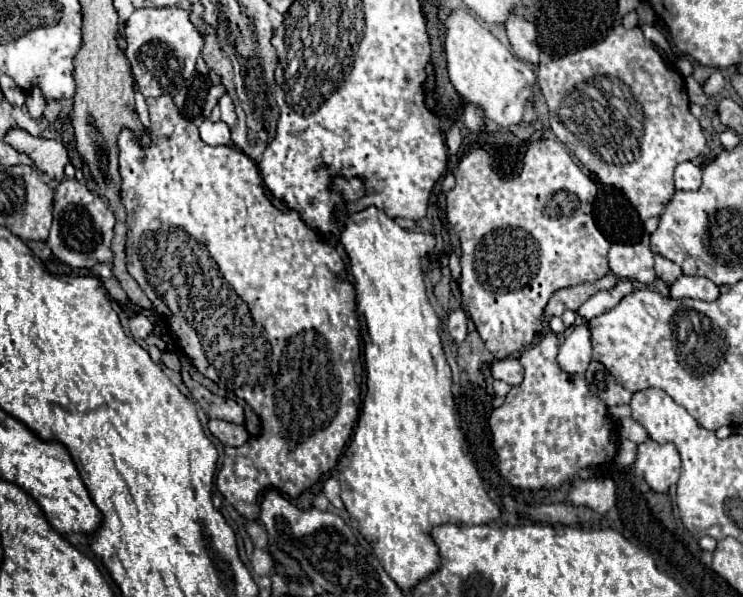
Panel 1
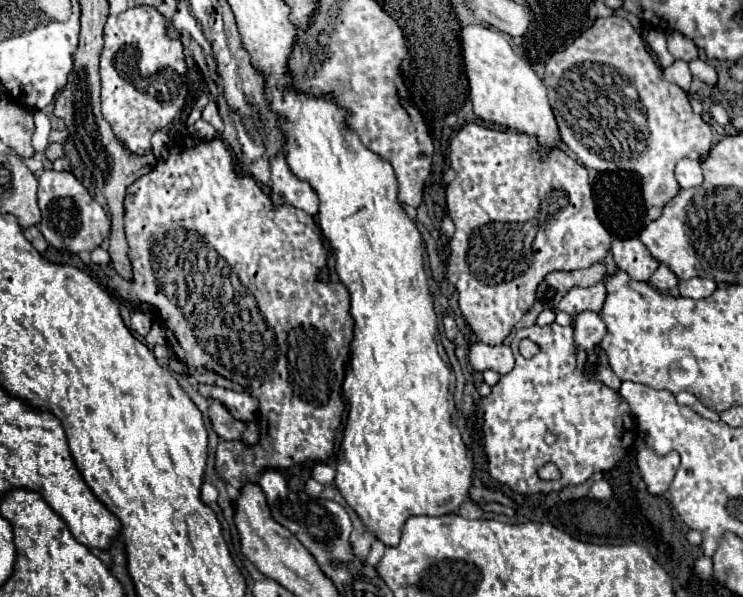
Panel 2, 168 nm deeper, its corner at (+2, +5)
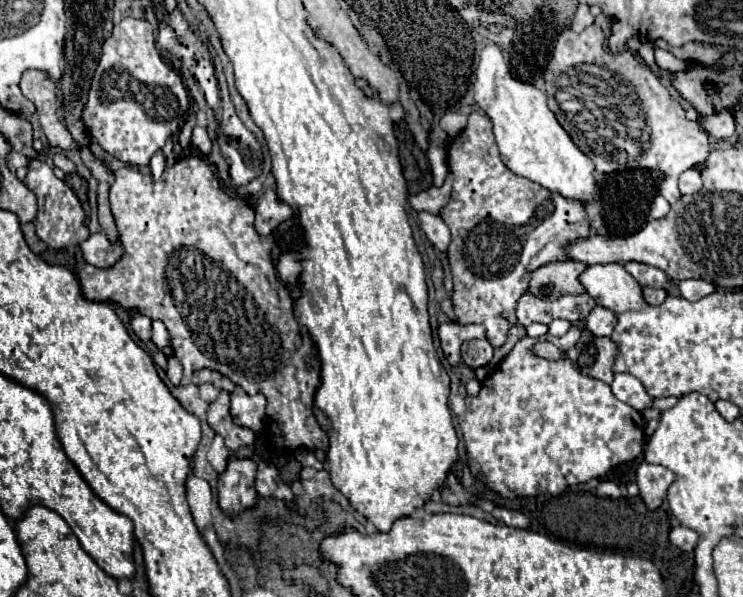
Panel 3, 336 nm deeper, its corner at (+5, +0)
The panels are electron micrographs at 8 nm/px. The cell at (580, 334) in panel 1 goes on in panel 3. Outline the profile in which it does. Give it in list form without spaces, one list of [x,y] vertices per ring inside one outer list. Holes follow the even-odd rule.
[[[596,305],[592,309],[592,313],[586,317],[586,327],[590,329],[590,333],[594,333],[598,337],[612,335],[612,331],[616,327],[616,315],[610,309],[604,309],[602,305]]]

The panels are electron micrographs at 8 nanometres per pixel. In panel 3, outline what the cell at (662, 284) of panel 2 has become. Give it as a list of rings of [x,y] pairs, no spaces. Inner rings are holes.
[[[644,287],[642,289],[642,297],[644,297],[644,301],[648,303],[648,305],[660,305],[664,299],[666,299],[666,291],[662,291],[662,289],[652,289],[652,287]]]

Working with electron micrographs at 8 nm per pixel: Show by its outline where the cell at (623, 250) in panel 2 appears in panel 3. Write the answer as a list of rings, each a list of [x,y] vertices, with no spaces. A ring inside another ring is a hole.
[[[630,261],[624,267],[642,287],[654,287],[654,289],[664,289],[664,291],[672,289],[672,281],[668,279],[668,275],[664,271],[652,267],[652,265]]]

